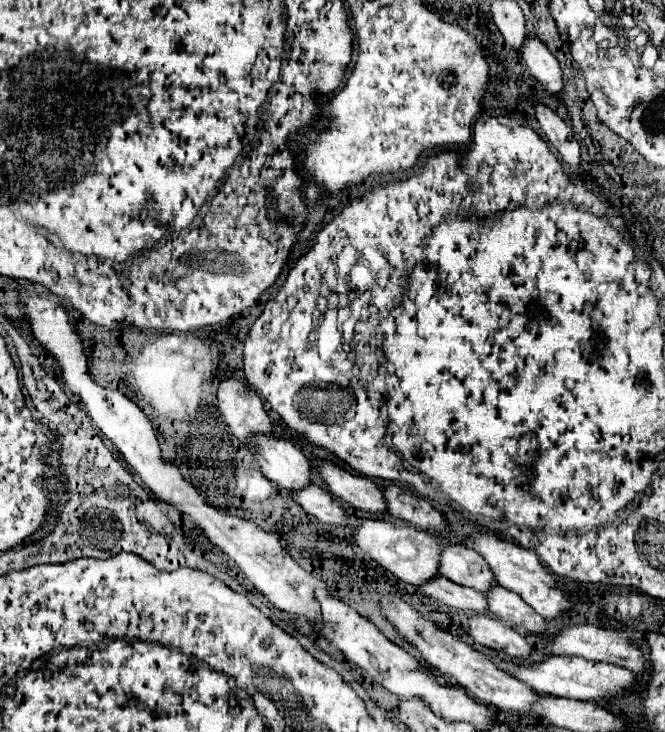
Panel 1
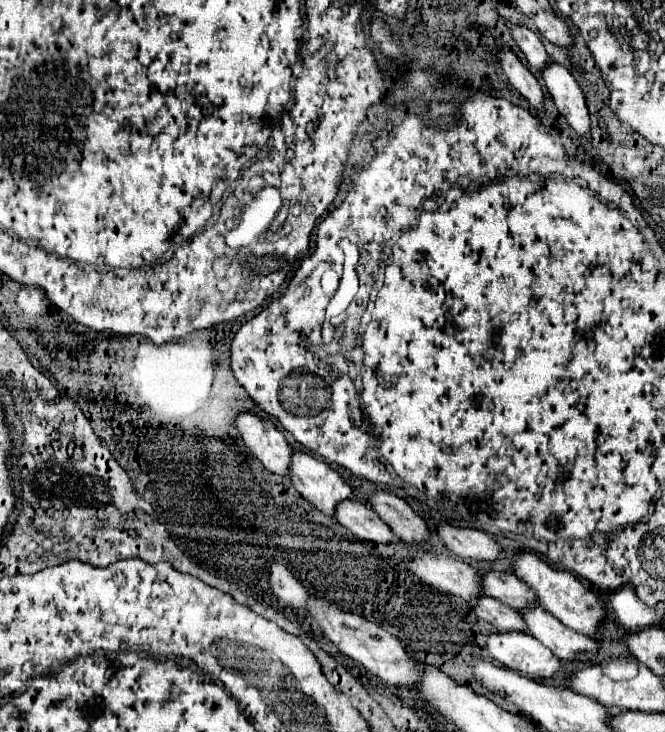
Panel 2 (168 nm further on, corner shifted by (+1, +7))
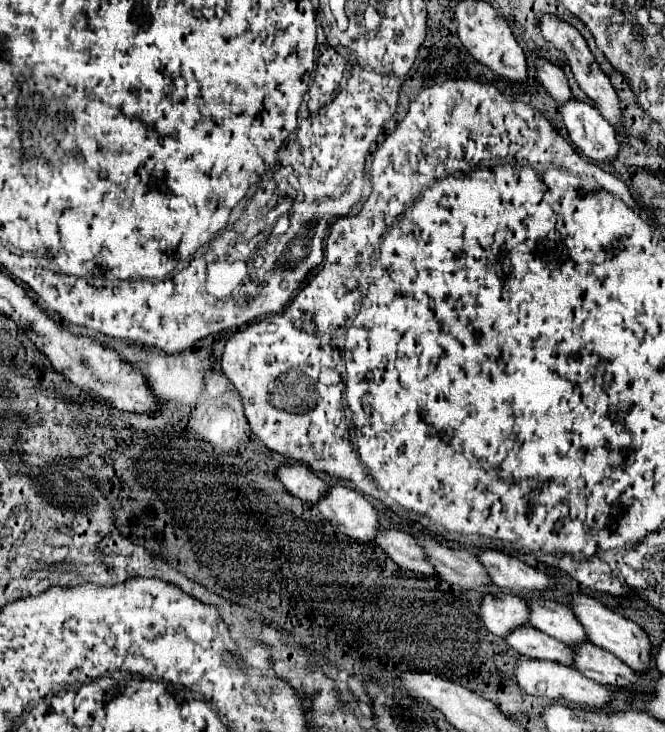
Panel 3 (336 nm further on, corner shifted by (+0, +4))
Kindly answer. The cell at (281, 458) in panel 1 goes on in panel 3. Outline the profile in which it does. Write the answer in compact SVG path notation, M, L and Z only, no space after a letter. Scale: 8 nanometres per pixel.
M335 486L329 490L327 498L315 506L335 528L359 542L373 542L375 532L379 532L379 518L375 508L365 500L363 494Z

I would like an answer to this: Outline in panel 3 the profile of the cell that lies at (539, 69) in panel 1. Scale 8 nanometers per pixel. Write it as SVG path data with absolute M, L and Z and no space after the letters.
M569 100L563 108L563 122L573 144L593 162L611 164L619 154L619 140L613 126L599 116L597 108L579 100Z

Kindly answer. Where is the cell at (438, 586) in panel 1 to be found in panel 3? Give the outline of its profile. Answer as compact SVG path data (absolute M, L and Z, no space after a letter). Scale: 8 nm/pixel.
M533 626L517 628L511 636L507 636L507 644L513 650L517 650L521 656L525 656L525 658L551 660L559 662L559 664L565 664L565 666L573 666L575 664L571 648L567 648L559 640L539 632Z

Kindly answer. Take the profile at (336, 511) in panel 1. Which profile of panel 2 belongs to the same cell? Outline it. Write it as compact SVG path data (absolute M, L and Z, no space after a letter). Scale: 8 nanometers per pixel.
M344 499L334 507L334 519L346 527L348 531L352 531L358 539L366 539L366 541L374 541L374 543L392 543L392 541L400 541L390 527L364 503L352 501L352 499Z

